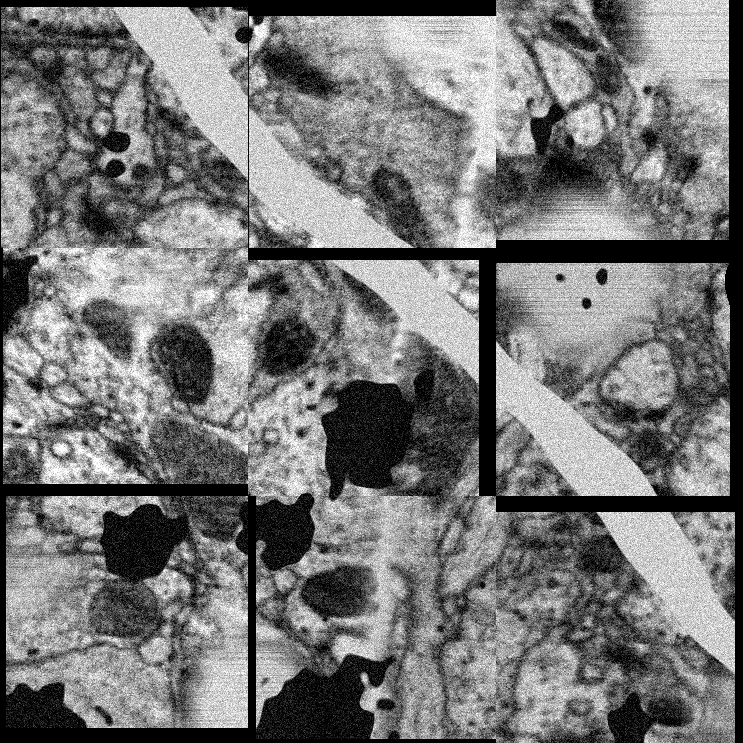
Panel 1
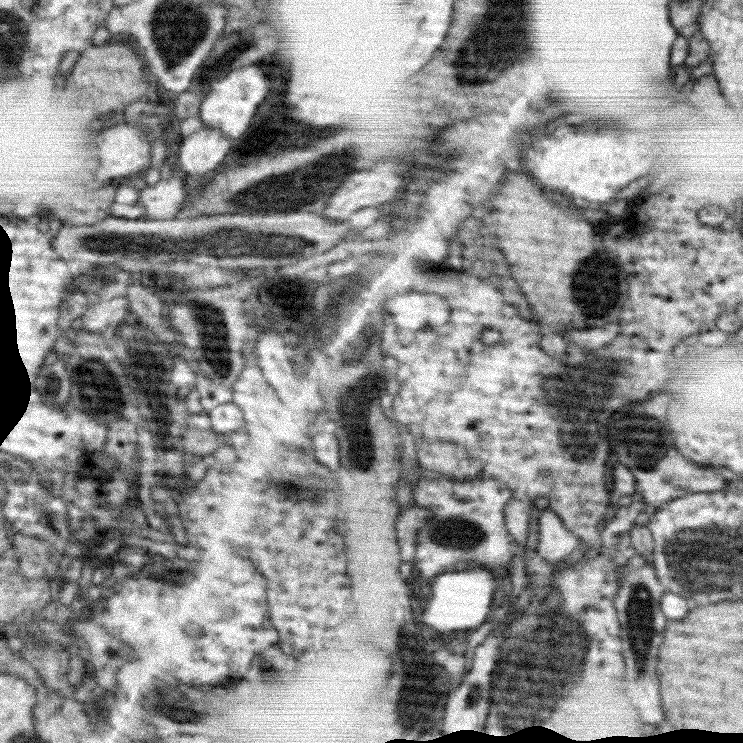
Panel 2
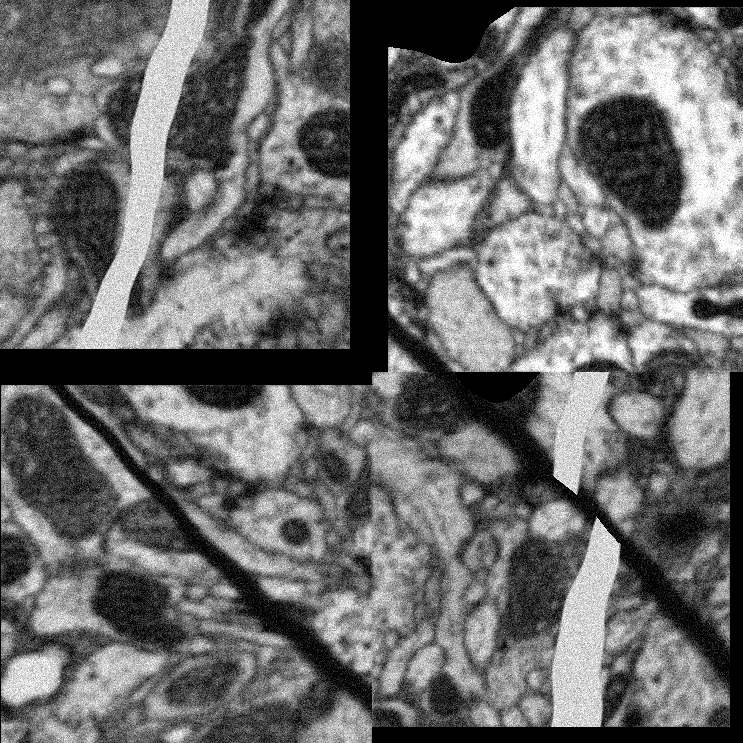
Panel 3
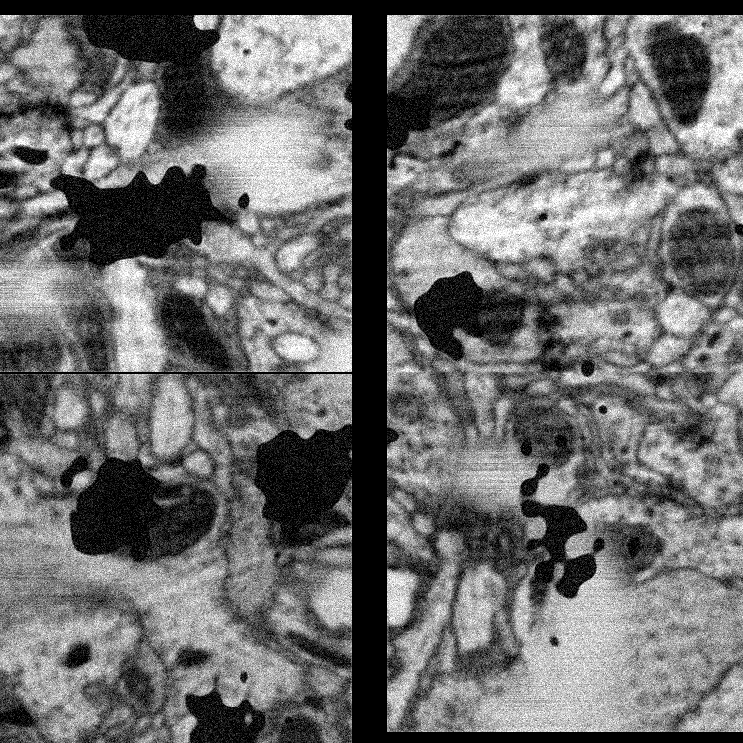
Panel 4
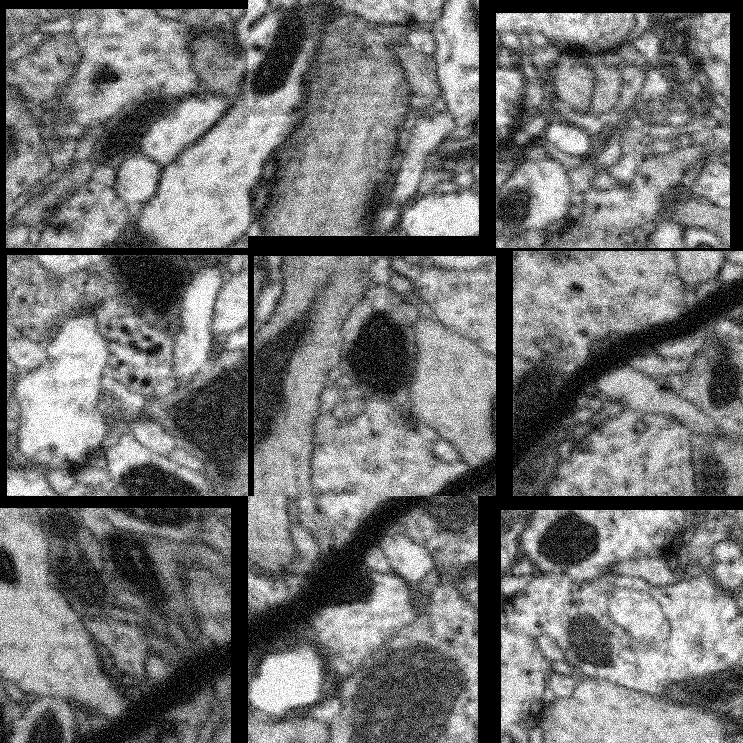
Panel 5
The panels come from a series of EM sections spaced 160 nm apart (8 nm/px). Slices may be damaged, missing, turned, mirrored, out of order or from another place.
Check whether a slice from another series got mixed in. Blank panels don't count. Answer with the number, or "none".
none

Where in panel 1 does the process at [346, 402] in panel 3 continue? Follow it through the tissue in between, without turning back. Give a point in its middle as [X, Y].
[19, 357]

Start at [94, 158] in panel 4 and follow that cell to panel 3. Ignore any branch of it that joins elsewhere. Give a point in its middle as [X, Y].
[424, 668]

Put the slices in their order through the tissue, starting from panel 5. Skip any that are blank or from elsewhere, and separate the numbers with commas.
5, 1, 2, 4, 3

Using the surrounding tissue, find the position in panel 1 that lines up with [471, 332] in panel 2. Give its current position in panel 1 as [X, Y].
[284, 438]

